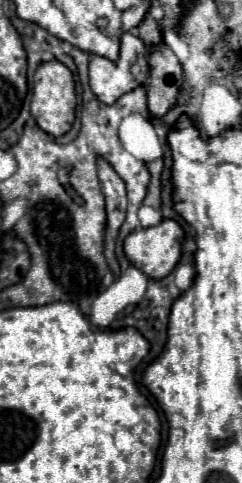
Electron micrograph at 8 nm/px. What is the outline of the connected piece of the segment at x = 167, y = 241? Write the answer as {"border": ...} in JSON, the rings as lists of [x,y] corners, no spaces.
{"border":[[[176,220],[138,228],[124,240],[124,252],[150,278],[166,278],[182,258],[184,230]]]}

